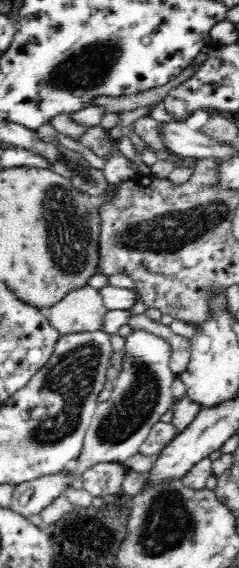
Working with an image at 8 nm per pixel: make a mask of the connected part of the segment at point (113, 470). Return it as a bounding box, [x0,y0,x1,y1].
[81,462,129,496]

